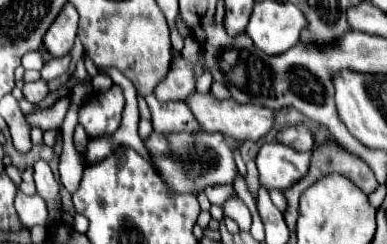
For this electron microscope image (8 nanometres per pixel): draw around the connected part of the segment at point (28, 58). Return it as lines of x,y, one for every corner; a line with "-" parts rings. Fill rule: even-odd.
40,51
26,53
26,55
22,57
22,67
24,67
24,69
42,69
42,53
40,53

